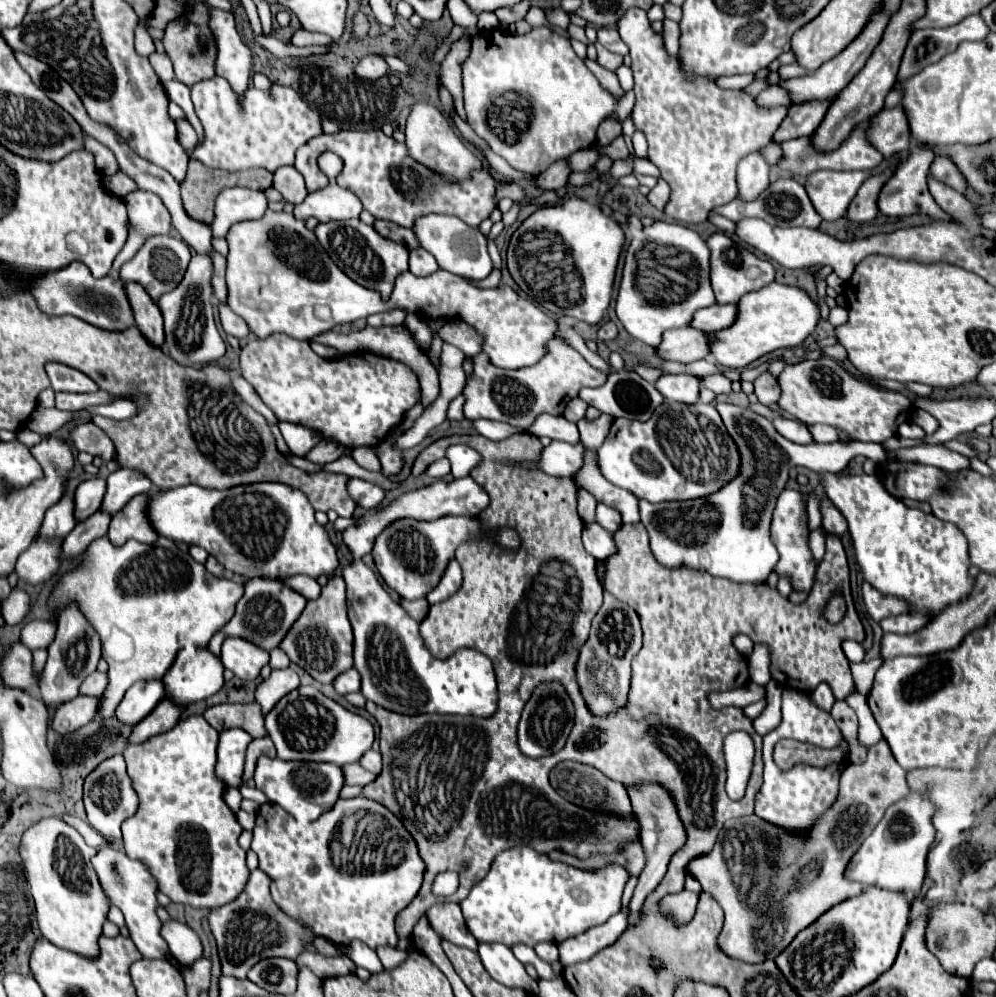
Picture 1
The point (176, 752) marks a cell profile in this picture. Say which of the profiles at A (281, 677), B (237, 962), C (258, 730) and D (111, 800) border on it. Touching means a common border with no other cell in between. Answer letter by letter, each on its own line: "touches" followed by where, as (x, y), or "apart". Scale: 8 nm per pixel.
A: apart
B: touches (235, 897)
C: touches (209, 723)
D: touches (135, 794)

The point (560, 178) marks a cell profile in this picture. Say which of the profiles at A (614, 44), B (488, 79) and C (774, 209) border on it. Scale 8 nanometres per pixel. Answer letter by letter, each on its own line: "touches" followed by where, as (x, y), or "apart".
A: apart
B: touches (549, 166)
C: apart

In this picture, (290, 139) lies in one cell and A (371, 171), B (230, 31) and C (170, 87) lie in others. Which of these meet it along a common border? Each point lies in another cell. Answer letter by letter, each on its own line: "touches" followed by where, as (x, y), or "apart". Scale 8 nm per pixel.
A: touches (303, 144)
B: touches (230, 85)
C: touches (197, 115)

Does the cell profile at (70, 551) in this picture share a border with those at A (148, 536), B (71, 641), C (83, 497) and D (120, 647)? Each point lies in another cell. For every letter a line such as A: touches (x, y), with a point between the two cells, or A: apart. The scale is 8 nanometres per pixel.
A: touches (108, 525)
B: apart
C: touches (88, 516)
D: touches (94, 540)

